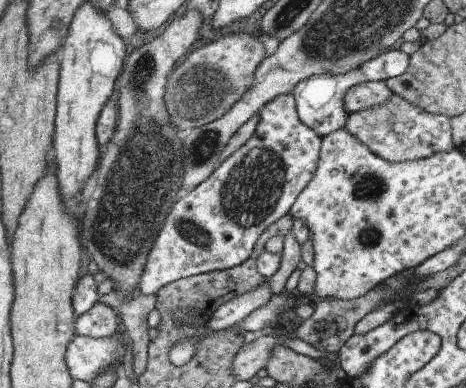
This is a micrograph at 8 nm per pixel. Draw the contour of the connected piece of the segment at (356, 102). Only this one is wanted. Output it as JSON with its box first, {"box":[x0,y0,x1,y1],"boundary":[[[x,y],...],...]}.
{"box":[344,82,394,113],"boundary":[[[385,82],[360,83],[348,89],[344,99],[344,109],[349,113],[372,109],[384,105],[394,93]]]}

